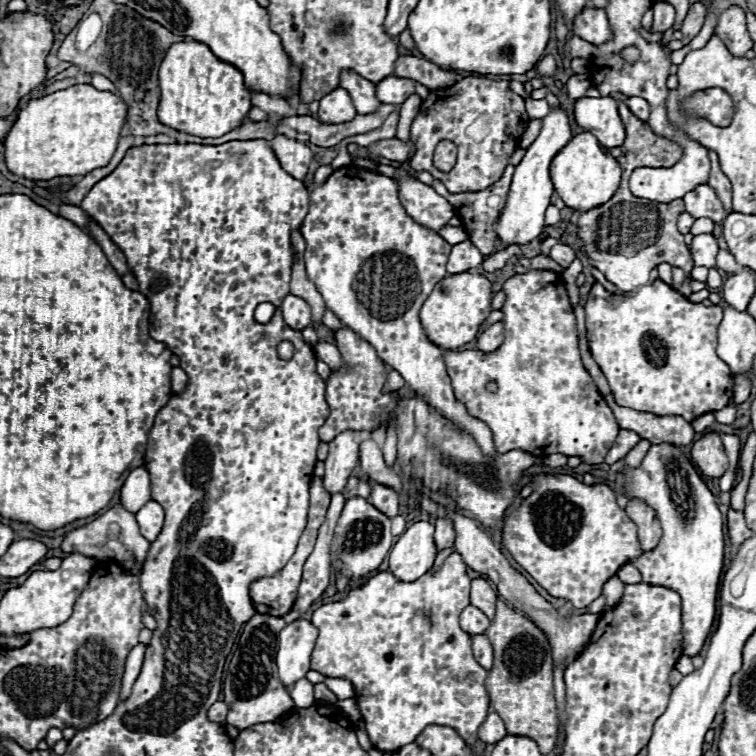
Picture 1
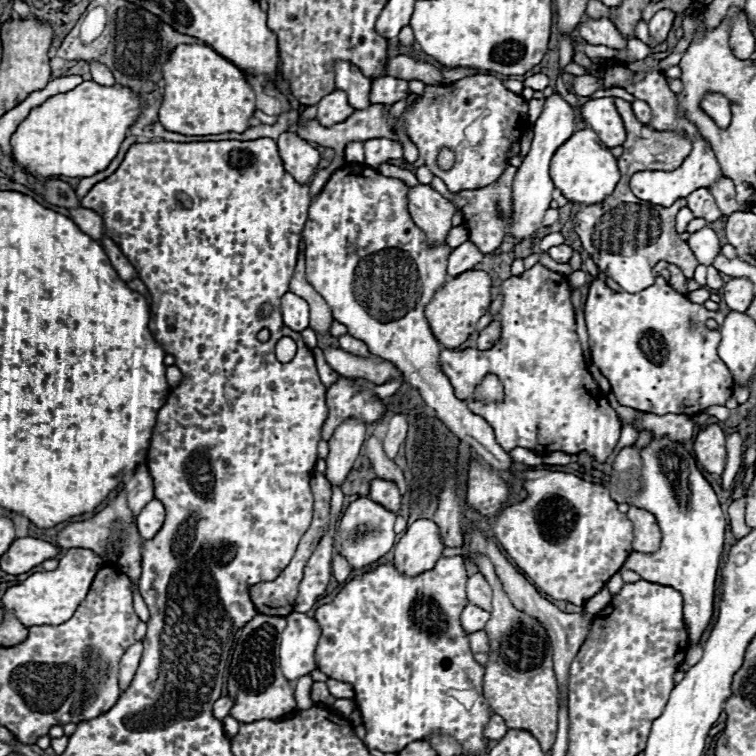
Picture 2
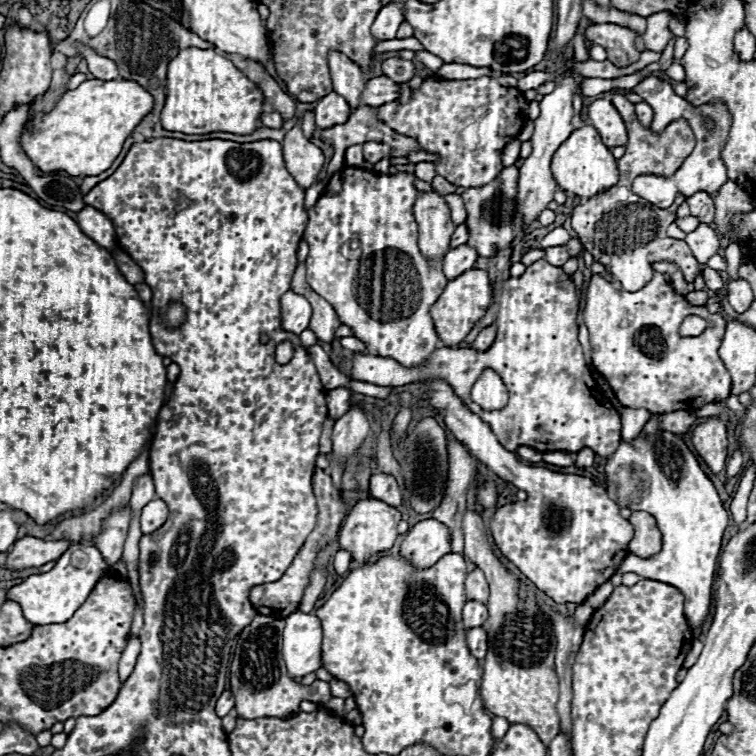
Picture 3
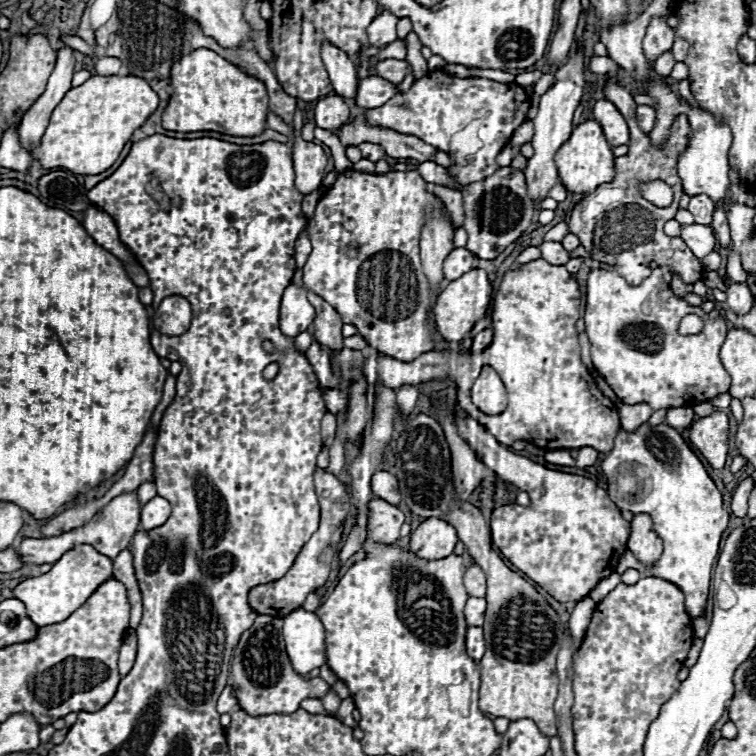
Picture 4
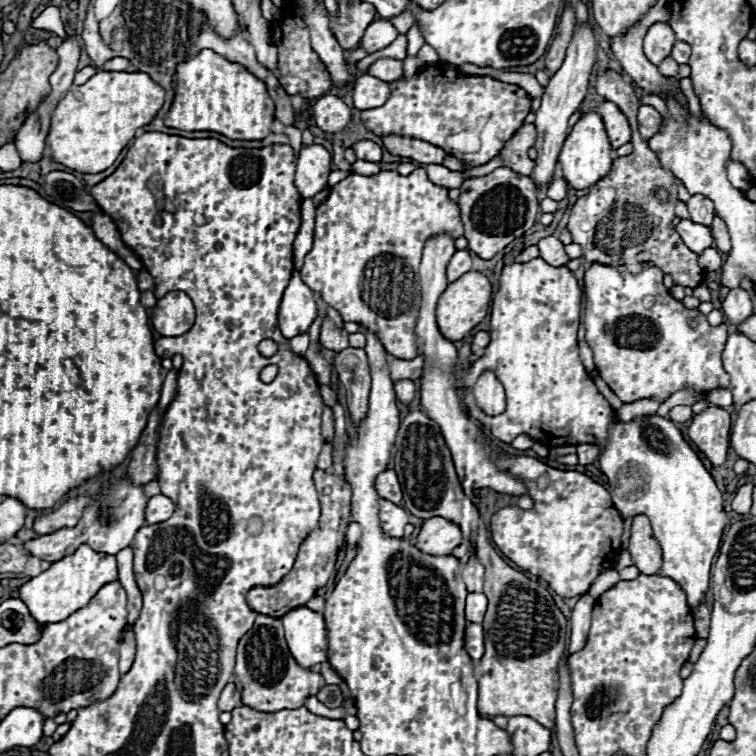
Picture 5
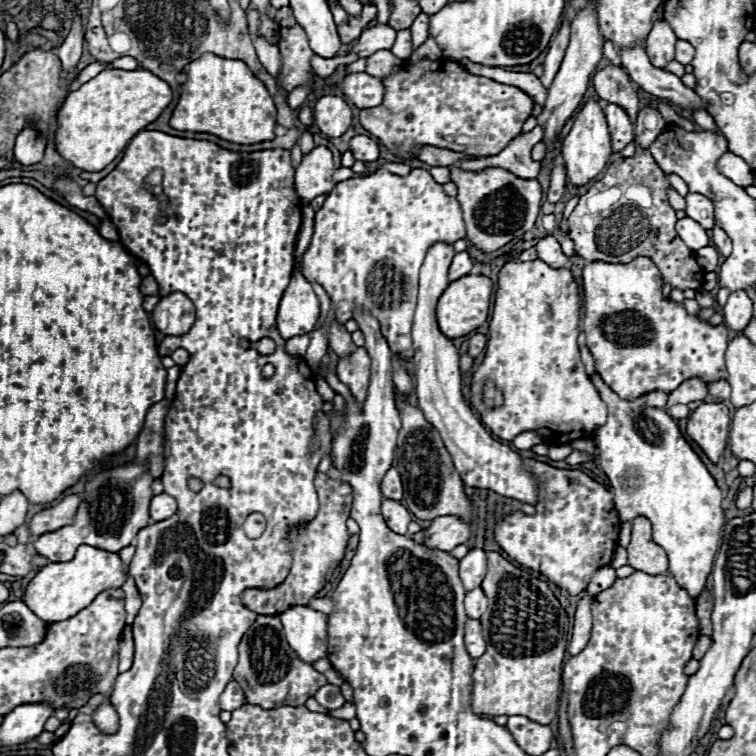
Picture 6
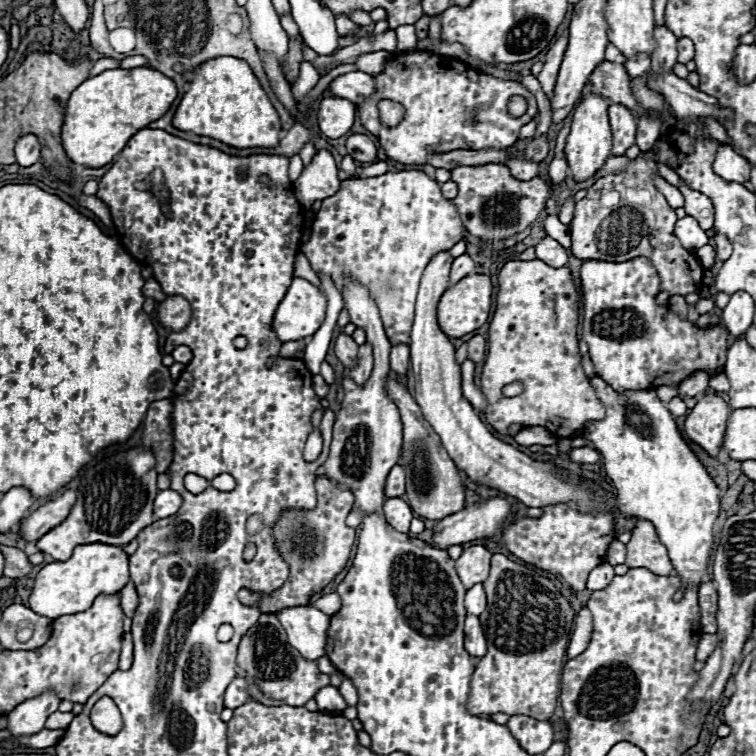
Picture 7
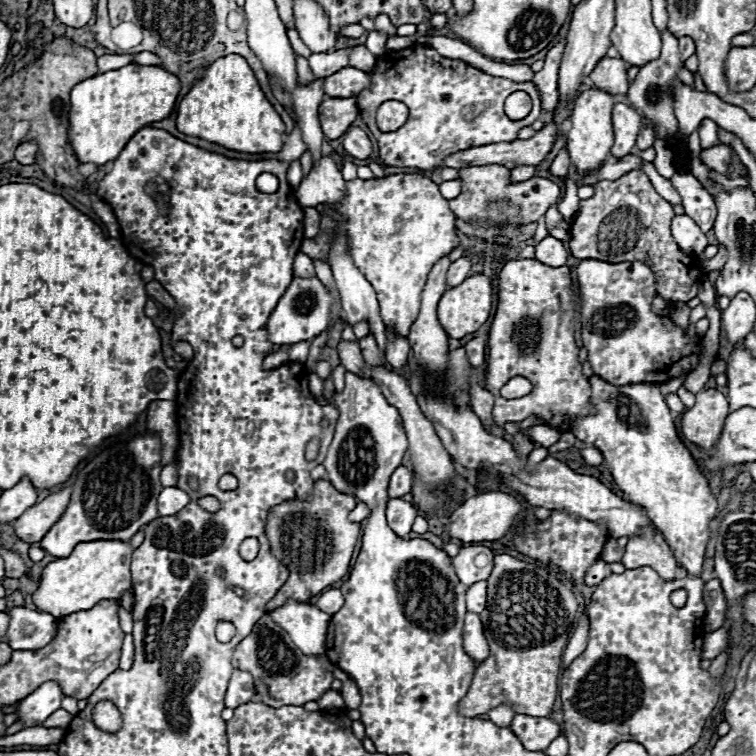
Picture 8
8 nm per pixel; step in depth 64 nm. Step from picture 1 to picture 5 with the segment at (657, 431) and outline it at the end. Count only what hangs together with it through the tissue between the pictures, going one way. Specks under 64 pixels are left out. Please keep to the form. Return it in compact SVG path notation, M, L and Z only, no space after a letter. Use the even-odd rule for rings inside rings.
M674 406L672 410L670 410L670 414L668 414L668 418L674 422L674 424L682 424L682 422L688 422L690 418L692 418L694 414L692 414L692 408L690 406Z

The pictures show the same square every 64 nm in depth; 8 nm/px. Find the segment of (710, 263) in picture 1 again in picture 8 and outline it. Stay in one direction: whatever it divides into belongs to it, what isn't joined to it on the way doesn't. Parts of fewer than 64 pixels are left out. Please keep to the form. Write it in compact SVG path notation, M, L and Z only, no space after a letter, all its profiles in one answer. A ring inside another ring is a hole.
M680 214L672 220L672 236L686 254L700 254L708 246L706 234L686 214Z

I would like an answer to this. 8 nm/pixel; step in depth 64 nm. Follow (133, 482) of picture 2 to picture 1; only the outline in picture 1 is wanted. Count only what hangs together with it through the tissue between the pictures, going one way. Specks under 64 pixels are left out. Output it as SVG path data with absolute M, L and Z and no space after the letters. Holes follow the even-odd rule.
M136 468L130 472L130 476L126 478L124 486L120 488L120 504L136 514L146 502L150 502L150 478L146 468Z

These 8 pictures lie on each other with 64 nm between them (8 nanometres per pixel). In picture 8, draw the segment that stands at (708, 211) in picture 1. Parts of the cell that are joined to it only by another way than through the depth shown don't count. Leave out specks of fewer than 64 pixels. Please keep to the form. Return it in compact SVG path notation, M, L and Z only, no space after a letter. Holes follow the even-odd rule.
M676 172L670 182L680 192L686 214L694 218L694 222L704 232L712 230L712 224L716 218L716 206L714 206L714 198L702 188L702 184L694 176L684 174L684 172Z

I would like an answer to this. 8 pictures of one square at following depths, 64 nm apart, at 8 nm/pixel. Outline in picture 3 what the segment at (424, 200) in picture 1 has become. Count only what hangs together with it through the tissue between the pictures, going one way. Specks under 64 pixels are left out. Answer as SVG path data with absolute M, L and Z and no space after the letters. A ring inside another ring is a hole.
M420 190L414 202L414 218L420 232L420 250L426 258L442 258L448 252L454 224L450 220L450 208L446 200L428 190Z

